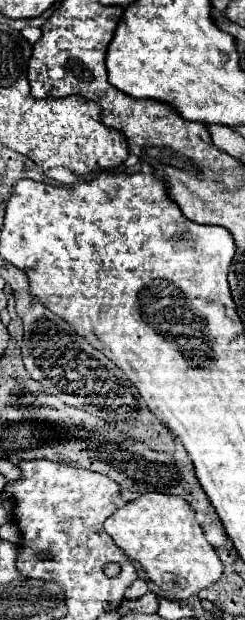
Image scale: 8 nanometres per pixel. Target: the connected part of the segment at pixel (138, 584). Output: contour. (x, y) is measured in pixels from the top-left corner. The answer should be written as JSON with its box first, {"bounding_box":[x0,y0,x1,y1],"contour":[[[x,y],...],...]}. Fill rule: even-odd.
{"bounding_box":[126,578,150,600],"contour":[[[138,578],[138,580],[134,580],[132,586],[126,590],[126,598],[132,600],[132,598],[138,598],[138,596],[144,596],[148,590],[150,590],[150,588],[148,588],[148,582],[142,580],[142,578]]]}

